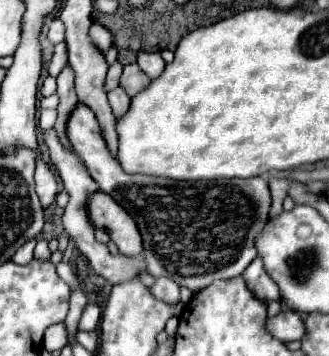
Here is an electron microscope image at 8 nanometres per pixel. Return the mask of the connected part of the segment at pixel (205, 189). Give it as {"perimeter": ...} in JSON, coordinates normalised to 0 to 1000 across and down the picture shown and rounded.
{"perimeter":[[[237,295],[213,323],[207,390],[304,531],[407,610],[432,660],[432,716],[456,772],[511,778],[578,817],[602,817],[657,784],[729,772],[778,722],[772,677],[802,643],[827,576],[809,503],[523,508],[505,497],[377,486],[353,441],[340,441],[286,317],[261,295]]]}

